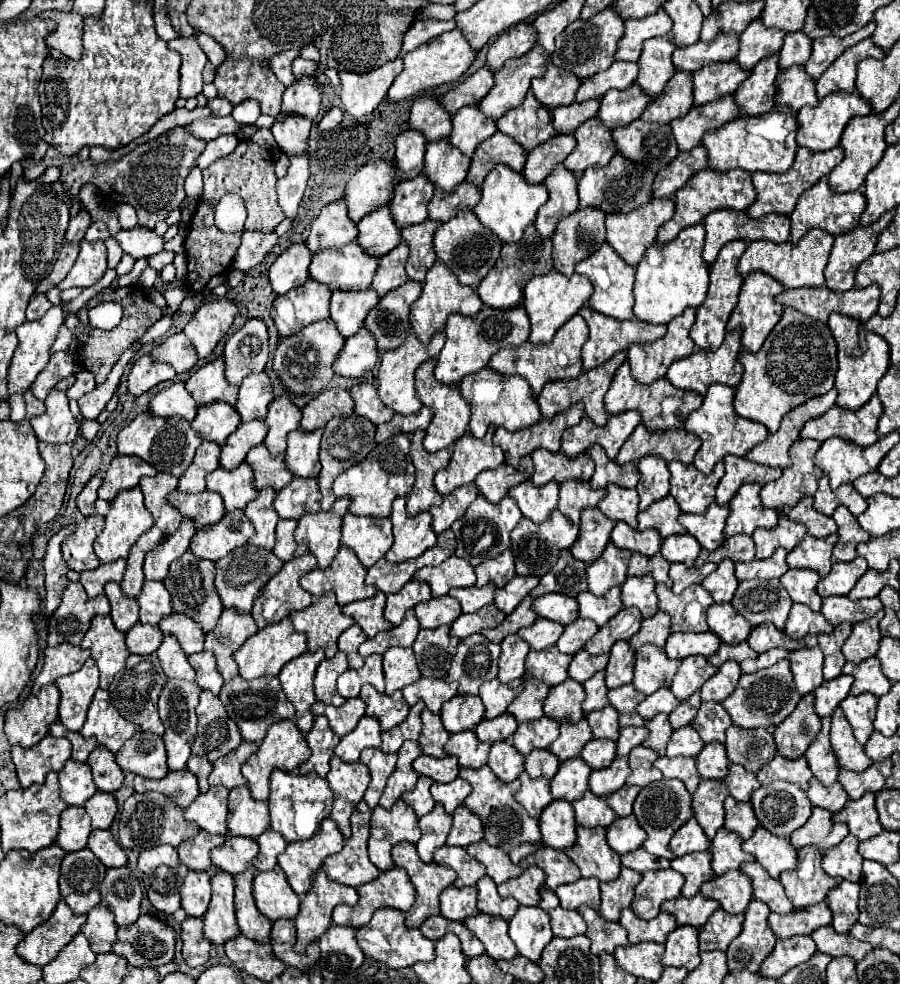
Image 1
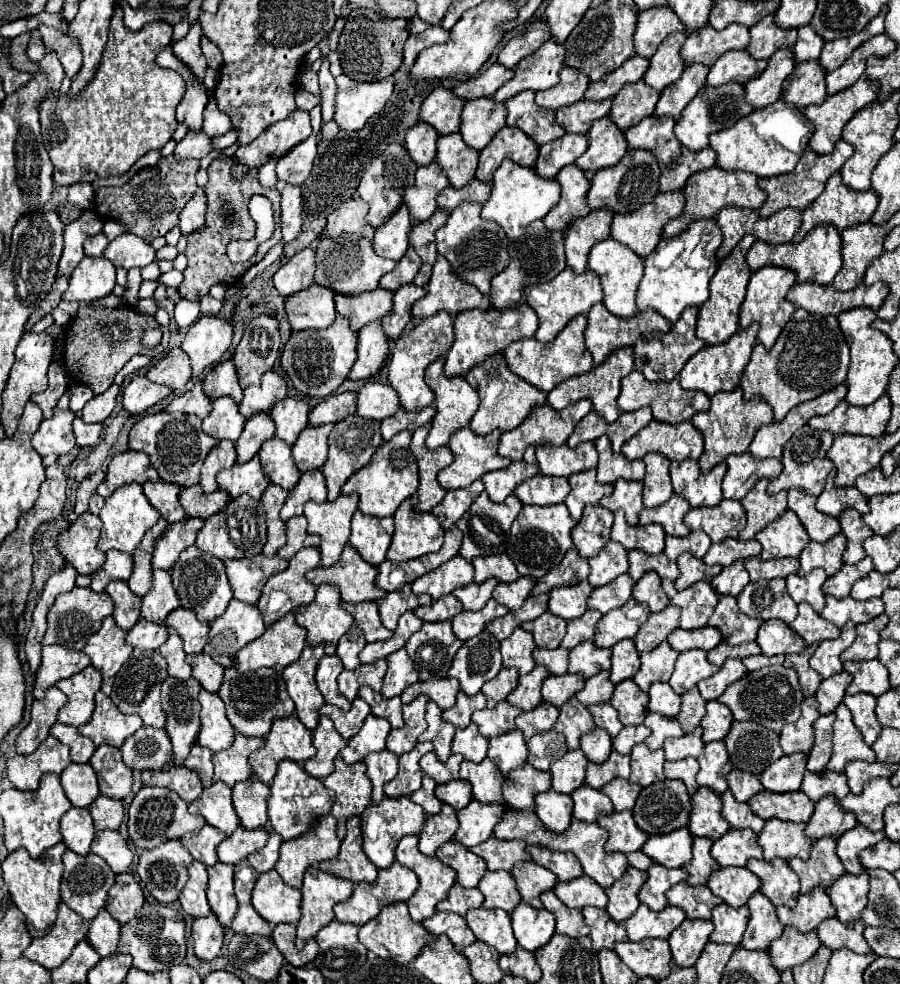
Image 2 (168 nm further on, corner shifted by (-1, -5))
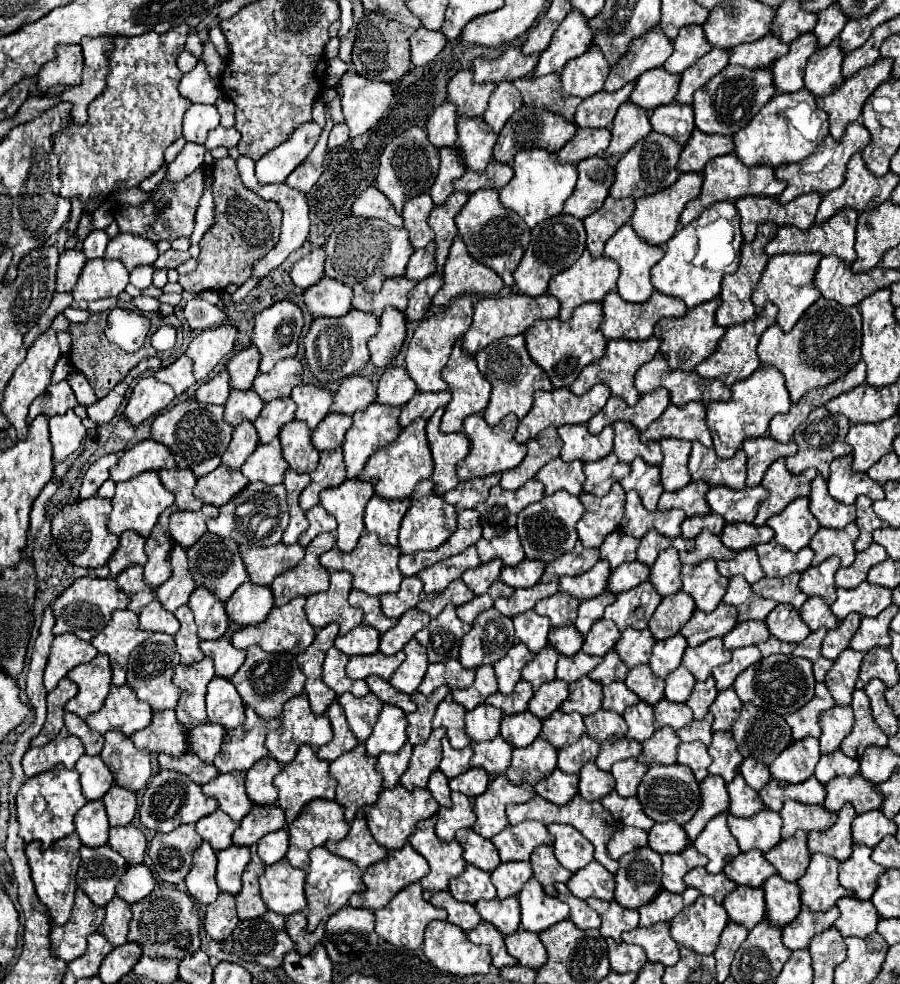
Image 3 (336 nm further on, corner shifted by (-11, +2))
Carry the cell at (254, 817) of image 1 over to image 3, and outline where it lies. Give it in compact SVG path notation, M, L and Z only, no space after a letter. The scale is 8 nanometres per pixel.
M263 758L247 770L245 788L255 806L273 806L277 802L277 788L273 778L281 772L281 766L273 758Z

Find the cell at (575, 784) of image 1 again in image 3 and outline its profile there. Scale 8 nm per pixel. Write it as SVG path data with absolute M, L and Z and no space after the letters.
M585 734L575 744L559 750L557 768L563 770L565 774L579 774L587 762L595 762L597 754L599 754L599 744Z

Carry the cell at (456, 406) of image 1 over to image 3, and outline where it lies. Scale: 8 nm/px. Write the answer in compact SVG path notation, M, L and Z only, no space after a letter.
M461 340L455 342L453 346L453 352L451 352L451 358L447 362L447 366L443 368L443 380L449 384L449 390L453 394L449 406L445 408L445 414L441 418L441 432L459 432L463 430L463 420L471 414L479 414L487 408L487 402L489 402L489 396L491 396L491 384L485 380L485 376L479 372L477 364L475 364L475 358L467 352L463 352L461 348Z

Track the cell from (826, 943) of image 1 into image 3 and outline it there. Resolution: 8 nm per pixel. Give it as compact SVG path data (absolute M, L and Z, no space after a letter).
M841 898L841 900L837 900L837 908L839 908L841 916L837 918L835 928L841 932L841 936L865 938L871 932L875 932L879 914L869 900L861 902L855 898Z

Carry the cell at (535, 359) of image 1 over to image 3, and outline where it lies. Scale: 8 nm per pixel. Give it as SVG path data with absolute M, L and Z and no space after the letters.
M589 302L579 308L575 308L573 318L569 322L559 322L557 318L553 320L537 320L527 332L525 332L525 344L531 360L539 364L549 380L553 382L555 388L567 388L573 384L573 380L579 376L579 372L591 364L603 358L607 340L599 330L601 322L601 304L599 302Z

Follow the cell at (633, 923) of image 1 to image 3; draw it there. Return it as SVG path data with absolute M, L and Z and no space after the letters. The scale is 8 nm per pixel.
M687 888L681 894L671 894L667 890L661 890L649 904L639 908L639 914L641 914L639 926L671 922L677 914L681 914L685 908L689 908L697 898L699 898L699 892L695 888Z

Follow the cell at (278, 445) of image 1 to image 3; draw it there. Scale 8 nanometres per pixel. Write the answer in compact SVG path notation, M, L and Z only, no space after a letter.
M303 384L295 386L291 392L293 402L297 404L295 420L301 420L309 426L309 430L315 430L317 424L325 418L329 412L329 406L333 402L333 394L325 388L313 386L313 384Z

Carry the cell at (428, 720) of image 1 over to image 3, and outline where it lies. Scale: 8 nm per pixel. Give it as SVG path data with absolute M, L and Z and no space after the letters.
M447 694L445 700L437 706L437 712L433 718L433 728L445 728L451 748L457 748L457 750L469 746L463 718L465 718L465 708L455 704L451 694Z

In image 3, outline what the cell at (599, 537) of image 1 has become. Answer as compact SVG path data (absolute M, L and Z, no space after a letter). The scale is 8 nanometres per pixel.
M613 484L609 494L603 498L587 494L581 494L579 498L585 506L583 518L577 522L579 540L587 548L599 548L605 536L619 528L625 512L625 492L619 484Z

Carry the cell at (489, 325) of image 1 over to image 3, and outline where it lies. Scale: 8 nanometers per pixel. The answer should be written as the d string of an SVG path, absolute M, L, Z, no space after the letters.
M511 294L511 296L491 296L491 298L481 298L473 304L473 322L471 328L467 330L467 334L463 336L463 350L471 356L477 354L477 350L487 348L489 344L505 338L505 336L517 336L523 334L535 320L551 320L557 318L559 314L559 302L549 296L537 296L537 298L529 298L529 296L521 296L521 294Z

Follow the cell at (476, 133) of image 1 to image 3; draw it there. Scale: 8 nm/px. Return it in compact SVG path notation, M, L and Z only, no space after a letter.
M499 82L497 88L493 90L491 98L489 98L489 106L487 106L485 114L483 114L483 120L491 126L491 130L495 134L499 134L503 124L521 106L523 106L523 102L521 102L519 90L511 82Z

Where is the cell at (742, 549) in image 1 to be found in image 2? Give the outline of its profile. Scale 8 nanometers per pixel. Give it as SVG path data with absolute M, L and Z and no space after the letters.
M725 539L723 543L713 543L703 561L707 565L731 565L737 559L747 559L747 557L757 557L761 553L761 545L751 539L751 541L739 541L739 539Z

